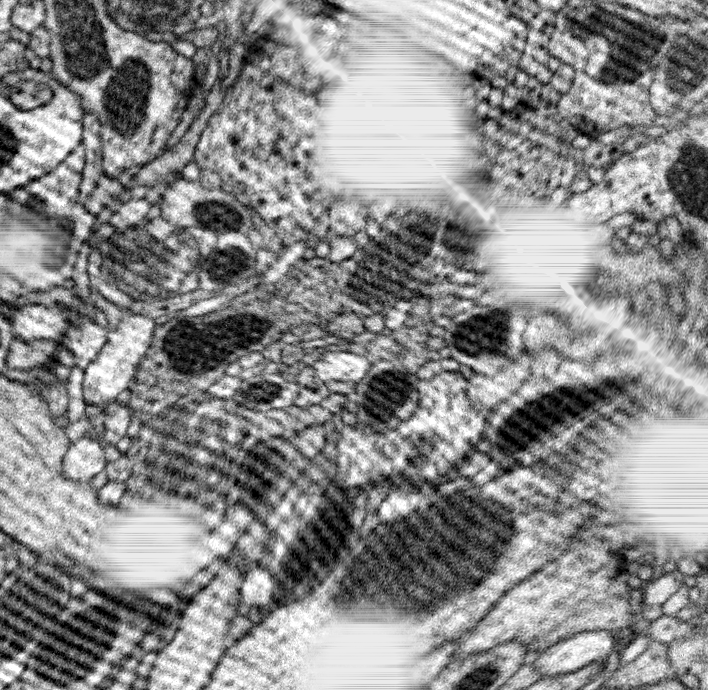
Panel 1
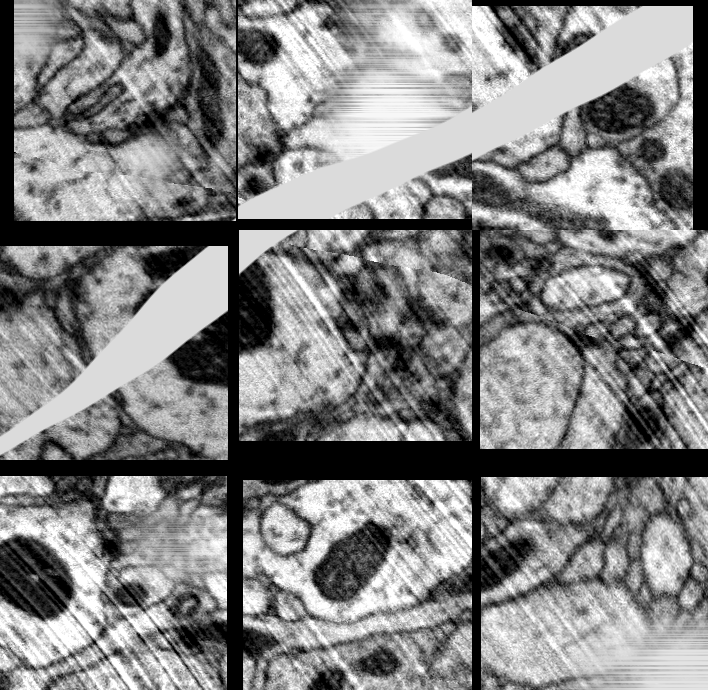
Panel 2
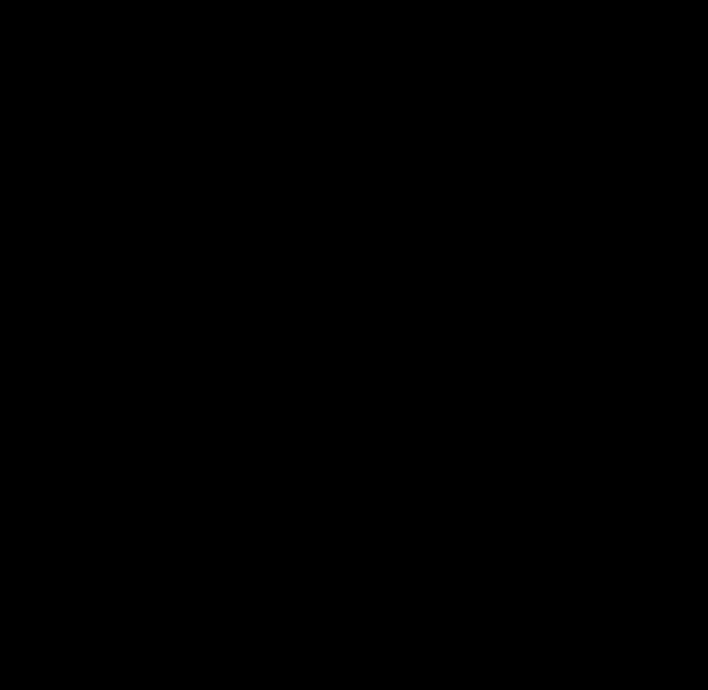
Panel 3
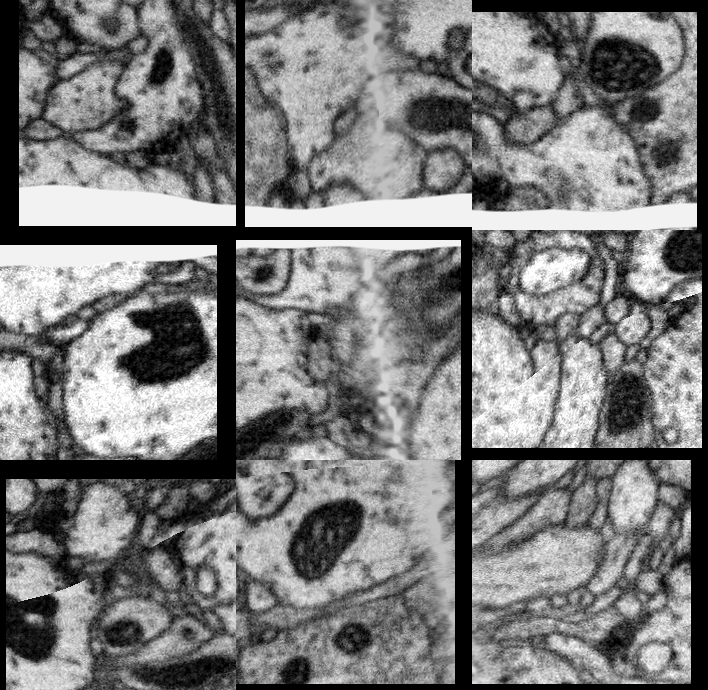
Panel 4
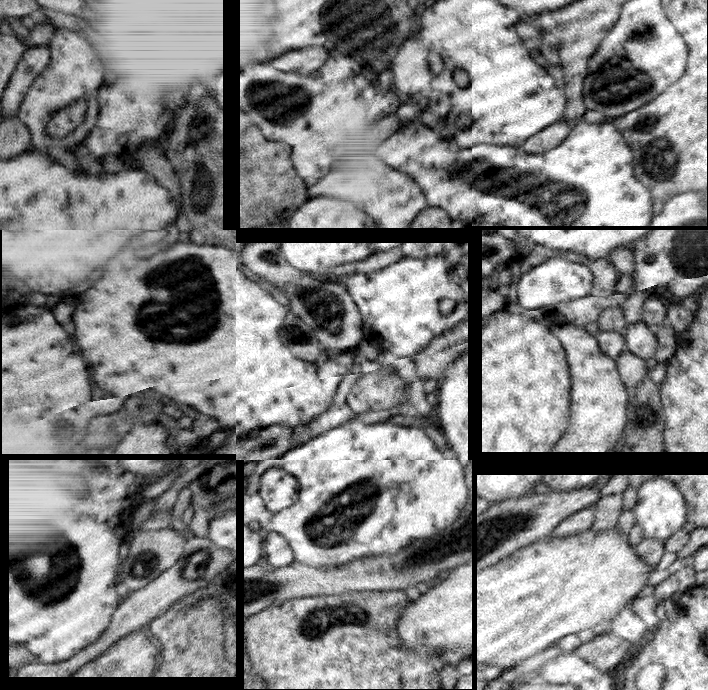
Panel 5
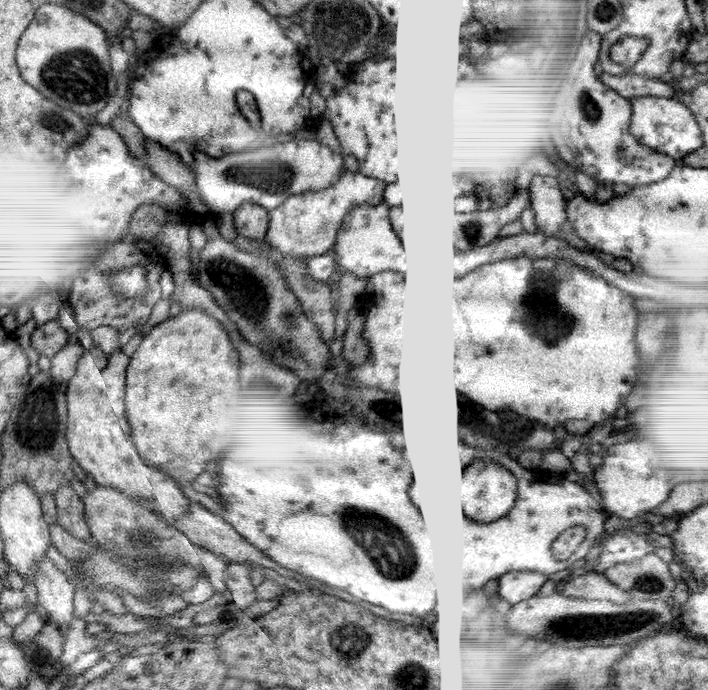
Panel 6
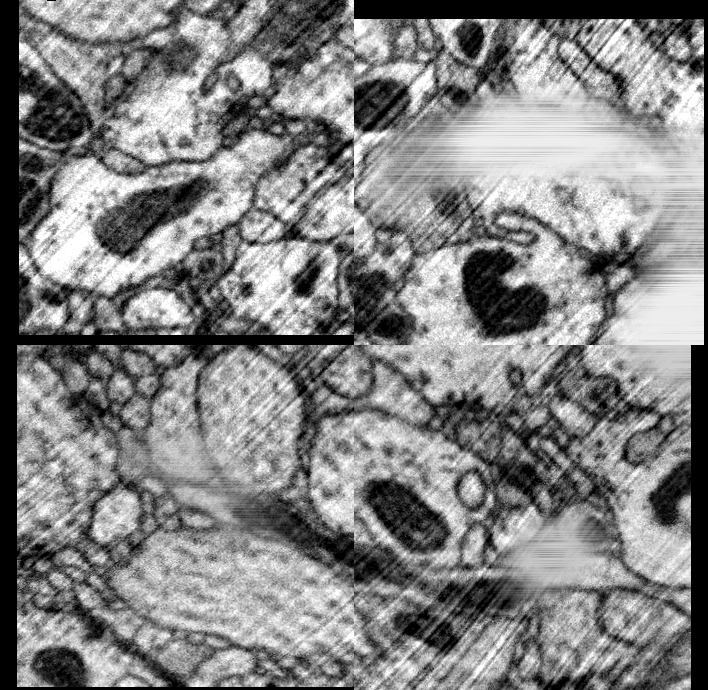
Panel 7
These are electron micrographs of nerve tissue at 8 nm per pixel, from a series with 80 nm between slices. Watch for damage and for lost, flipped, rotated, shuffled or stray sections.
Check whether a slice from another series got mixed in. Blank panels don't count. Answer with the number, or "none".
1

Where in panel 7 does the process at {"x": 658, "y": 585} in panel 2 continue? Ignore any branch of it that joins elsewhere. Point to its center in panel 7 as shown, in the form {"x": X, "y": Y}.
{"x": 115, "y": 518}

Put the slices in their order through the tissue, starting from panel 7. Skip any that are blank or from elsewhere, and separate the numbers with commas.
7, 5, 2, 4, 6

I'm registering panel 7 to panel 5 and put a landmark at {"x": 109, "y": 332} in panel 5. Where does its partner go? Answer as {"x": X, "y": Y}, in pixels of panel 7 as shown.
{"x": 571, "y": 310}

